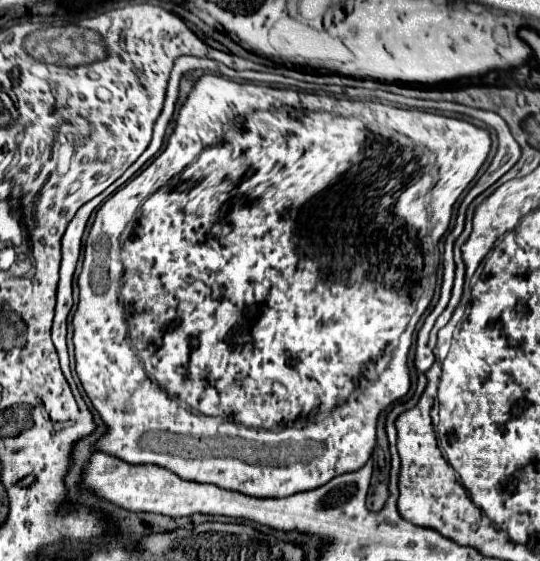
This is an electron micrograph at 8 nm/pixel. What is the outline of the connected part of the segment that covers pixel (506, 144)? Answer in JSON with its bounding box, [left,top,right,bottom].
[438,102,520,209]

